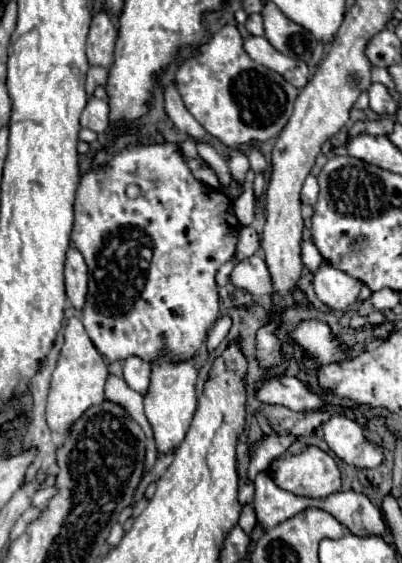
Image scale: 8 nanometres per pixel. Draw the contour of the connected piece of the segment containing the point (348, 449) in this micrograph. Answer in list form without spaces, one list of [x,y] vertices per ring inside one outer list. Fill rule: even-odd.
[[[333,415],[323,423],[323,433],[329,449],[349,465],[377,467],[383,457],[383,449],[367,443],[363,427],[343,415]]]

